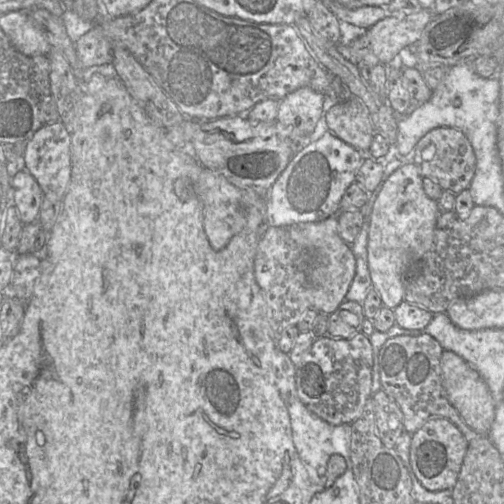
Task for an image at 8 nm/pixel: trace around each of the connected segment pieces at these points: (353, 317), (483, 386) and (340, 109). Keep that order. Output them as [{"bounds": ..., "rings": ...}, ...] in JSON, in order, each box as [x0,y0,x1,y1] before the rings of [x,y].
[{"bounds":[328,300,365,339],"rings":[[[345,300],[329,316],[328,334],[333,339],[349,339],[362,331],[365,319],[363,304]]]},{"bounds":[441,351,495,435],"rings":[[[443,351],[441,368],[443,387],[449,402],[472,430],[479,435],[488,435],[495,418],[495,401],[485,381],[474,368],[453,351]]]},{"bounds":[325,96,377,154],"rings":[[[349,96],[331,107],[325,115],[326,126],[335,136],[367,154],[377,132],[368,108],[358,98]]]}]

